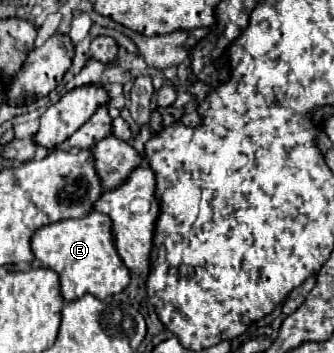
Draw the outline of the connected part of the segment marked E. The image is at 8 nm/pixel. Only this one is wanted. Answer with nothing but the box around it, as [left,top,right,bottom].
[32,212,130,302]

